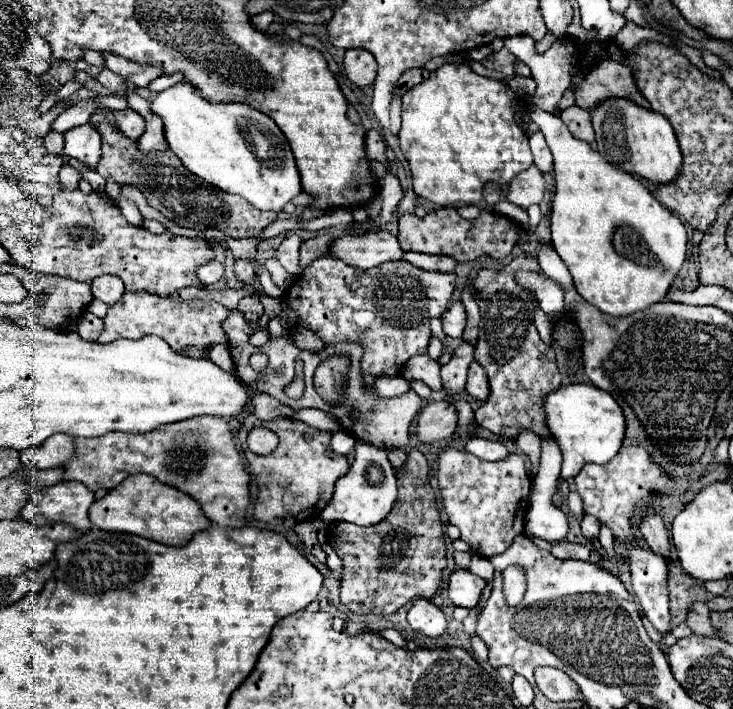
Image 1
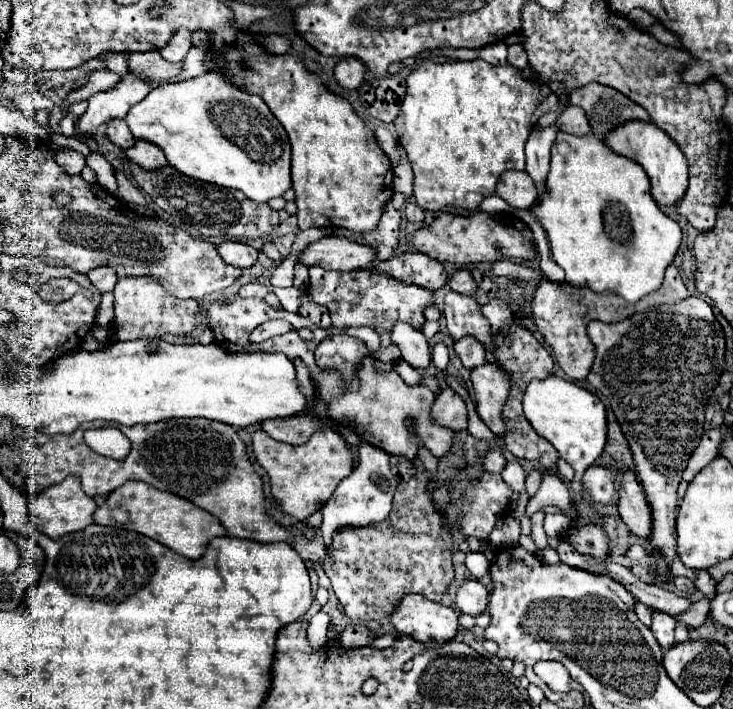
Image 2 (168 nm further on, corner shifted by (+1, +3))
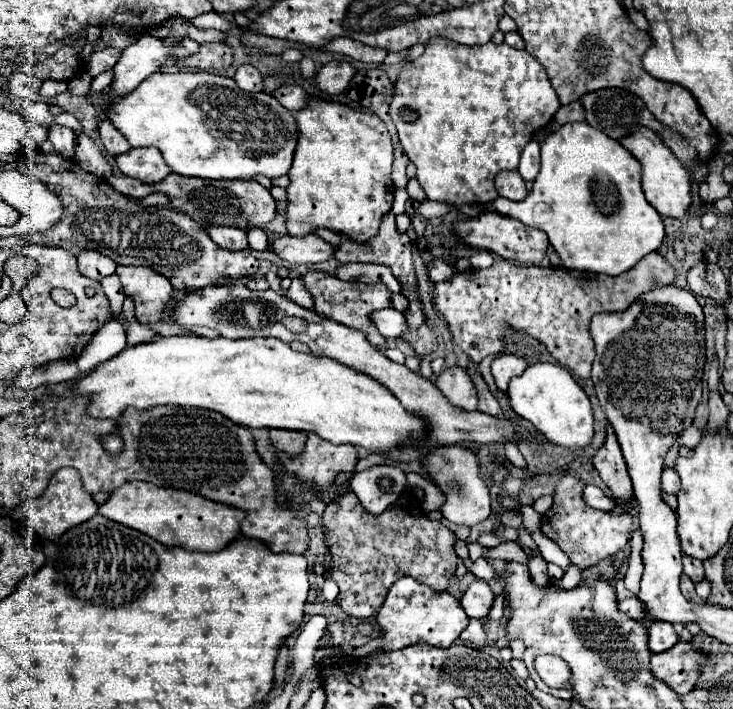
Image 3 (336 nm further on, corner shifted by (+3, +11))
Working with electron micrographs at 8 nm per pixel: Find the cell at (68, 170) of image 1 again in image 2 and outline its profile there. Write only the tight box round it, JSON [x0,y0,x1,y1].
[55,149,85,175]

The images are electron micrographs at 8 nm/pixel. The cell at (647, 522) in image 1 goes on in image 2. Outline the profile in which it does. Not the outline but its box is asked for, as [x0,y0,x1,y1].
[619,473,653,539]

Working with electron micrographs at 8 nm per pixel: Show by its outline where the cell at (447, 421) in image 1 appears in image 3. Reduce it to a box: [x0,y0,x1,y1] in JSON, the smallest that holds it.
[437,365,477,411]

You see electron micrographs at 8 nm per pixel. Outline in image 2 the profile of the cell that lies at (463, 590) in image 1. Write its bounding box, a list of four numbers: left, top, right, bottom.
[455,579,489,615]

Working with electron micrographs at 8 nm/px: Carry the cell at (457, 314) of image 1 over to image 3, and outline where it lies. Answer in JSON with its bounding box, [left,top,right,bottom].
[433,253,675,379]

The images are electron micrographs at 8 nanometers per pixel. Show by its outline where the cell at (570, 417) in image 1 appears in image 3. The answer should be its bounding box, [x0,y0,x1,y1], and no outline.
[507,363,593,449]

